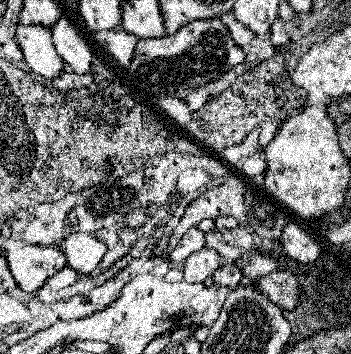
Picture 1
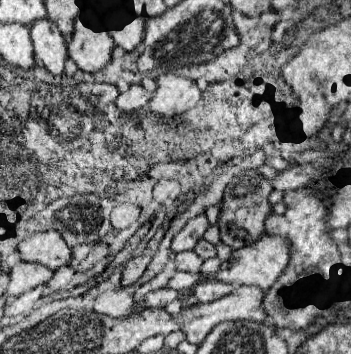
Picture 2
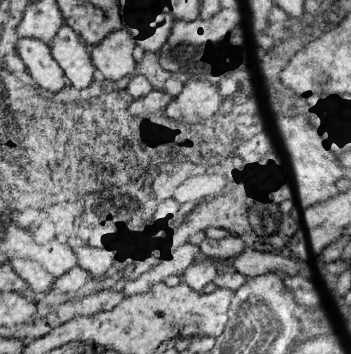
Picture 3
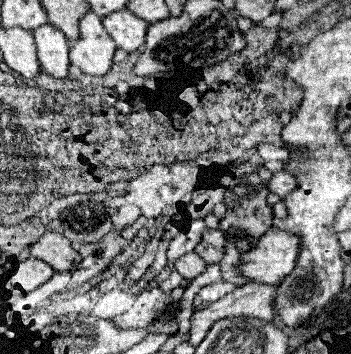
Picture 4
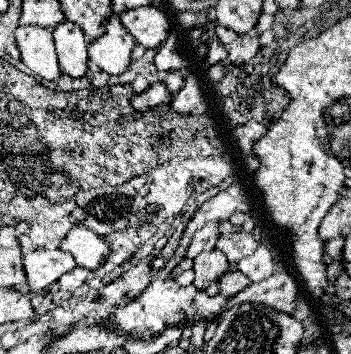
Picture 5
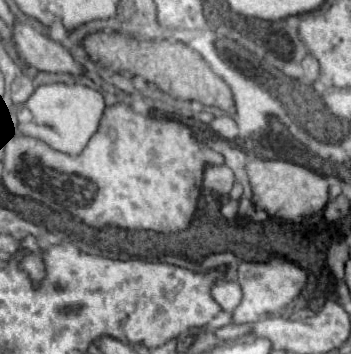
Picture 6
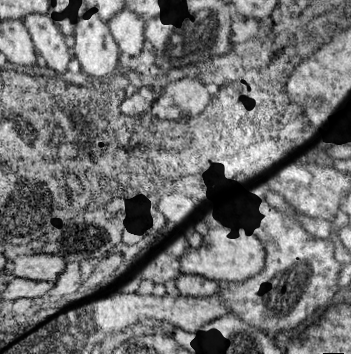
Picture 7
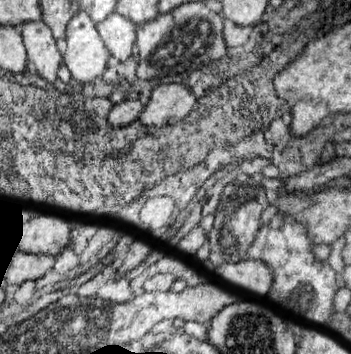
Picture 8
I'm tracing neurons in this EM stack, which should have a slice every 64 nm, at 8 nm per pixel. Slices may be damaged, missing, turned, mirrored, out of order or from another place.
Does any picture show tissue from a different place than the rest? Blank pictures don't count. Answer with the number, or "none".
6

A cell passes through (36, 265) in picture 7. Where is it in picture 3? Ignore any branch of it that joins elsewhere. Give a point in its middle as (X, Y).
(96, 261)

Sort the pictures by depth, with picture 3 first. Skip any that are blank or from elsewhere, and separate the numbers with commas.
3, 1, 5, 4, 2, 8, 7

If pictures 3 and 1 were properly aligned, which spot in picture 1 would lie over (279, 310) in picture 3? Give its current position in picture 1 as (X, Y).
(268, 309)

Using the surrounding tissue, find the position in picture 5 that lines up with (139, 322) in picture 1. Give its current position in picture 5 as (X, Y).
(149, 322)

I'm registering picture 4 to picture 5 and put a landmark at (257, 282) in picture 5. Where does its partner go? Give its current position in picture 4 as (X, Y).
(240, 288)

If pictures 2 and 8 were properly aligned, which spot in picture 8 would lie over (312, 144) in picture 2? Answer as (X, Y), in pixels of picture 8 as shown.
(307, 155)

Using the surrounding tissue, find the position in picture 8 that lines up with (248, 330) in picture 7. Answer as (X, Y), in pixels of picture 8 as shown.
(261, 317)

